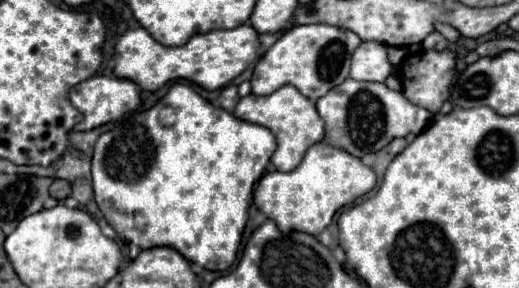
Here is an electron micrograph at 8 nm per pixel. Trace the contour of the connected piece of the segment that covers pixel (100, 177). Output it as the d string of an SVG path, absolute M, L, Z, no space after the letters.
M176 82L154 108L122 118L114 130L98 138L92 156L96 204L118 236L138 248L170 246L186 260L222 272L236 260L254 184L262 178L274 150L276 138L268 128L238 120L232 112L212 106L190 85Z

